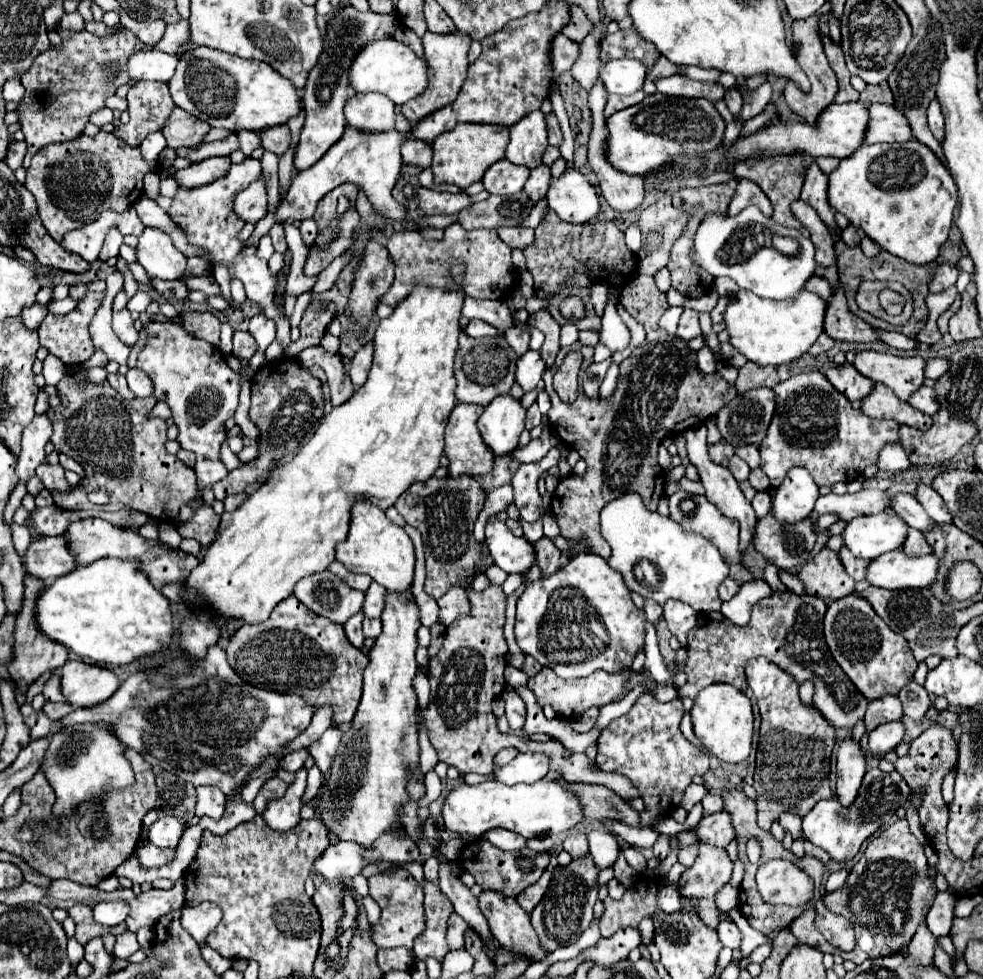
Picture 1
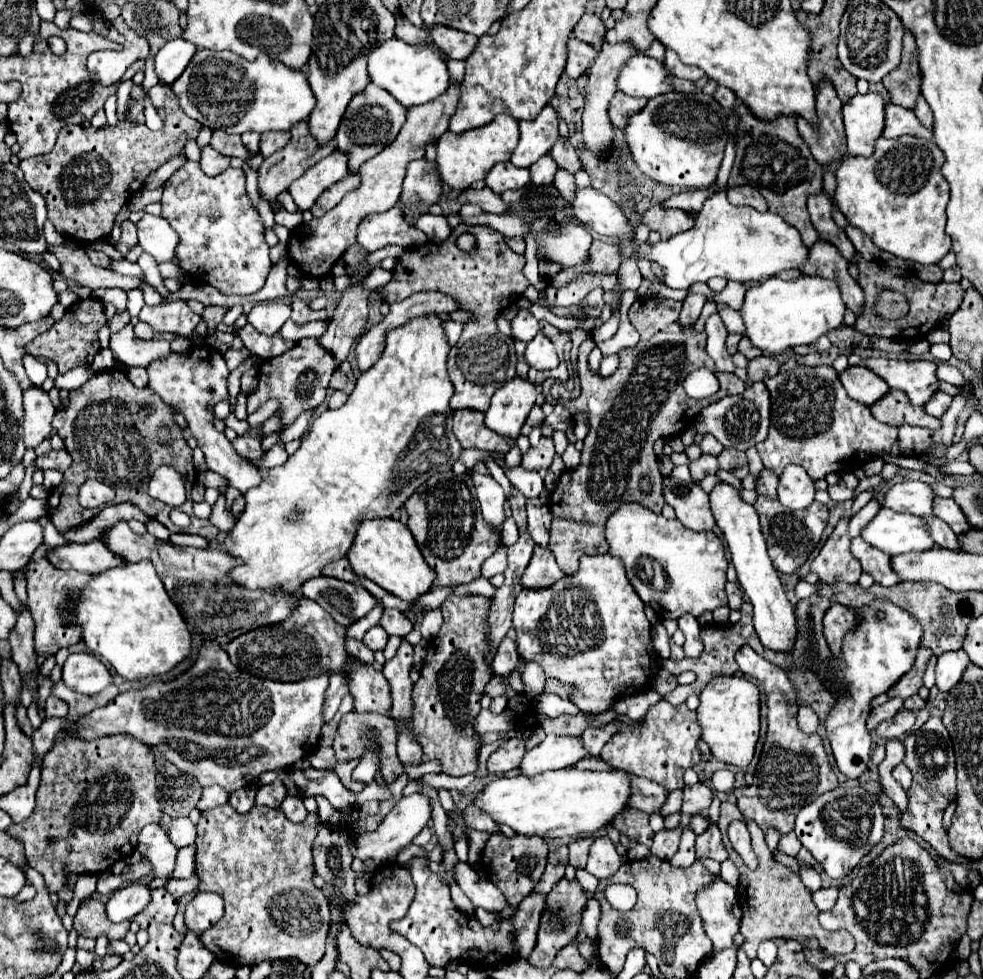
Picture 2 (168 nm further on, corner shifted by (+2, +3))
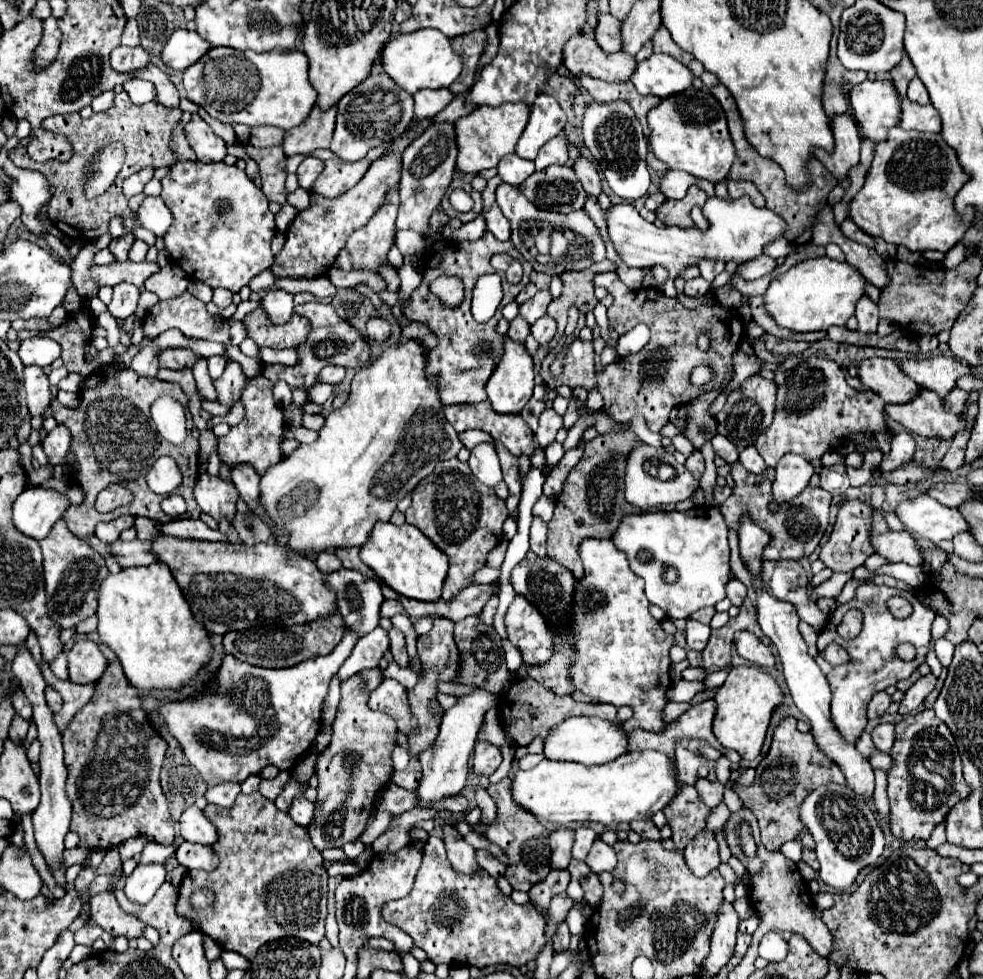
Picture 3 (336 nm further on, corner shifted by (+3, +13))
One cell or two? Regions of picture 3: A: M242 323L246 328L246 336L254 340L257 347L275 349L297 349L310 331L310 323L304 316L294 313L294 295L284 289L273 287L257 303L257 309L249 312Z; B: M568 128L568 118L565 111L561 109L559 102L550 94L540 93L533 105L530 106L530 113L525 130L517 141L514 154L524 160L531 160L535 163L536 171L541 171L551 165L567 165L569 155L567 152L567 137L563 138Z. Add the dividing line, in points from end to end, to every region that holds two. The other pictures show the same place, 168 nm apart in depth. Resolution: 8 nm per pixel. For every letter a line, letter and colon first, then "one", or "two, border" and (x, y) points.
A: two, border (257, 308), (260, 308), (269, 320), (278, 324), (289, 319), (293, 312)
B: two, border (562, 133), (560, 132), (547, 141), (538, 150), (534, 160)

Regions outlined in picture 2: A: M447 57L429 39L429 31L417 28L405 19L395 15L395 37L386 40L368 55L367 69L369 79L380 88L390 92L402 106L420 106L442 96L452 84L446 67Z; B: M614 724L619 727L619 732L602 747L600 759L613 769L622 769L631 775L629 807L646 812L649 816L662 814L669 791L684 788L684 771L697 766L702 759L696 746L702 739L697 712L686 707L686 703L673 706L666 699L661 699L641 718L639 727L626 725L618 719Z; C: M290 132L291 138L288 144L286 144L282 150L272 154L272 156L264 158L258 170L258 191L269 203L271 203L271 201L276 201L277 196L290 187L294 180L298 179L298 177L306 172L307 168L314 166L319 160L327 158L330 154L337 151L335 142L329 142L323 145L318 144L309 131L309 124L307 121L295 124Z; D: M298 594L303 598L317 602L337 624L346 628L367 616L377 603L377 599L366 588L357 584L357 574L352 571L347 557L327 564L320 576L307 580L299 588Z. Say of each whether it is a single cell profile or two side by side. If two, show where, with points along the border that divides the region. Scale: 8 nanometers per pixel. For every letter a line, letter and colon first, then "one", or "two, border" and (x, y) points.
A: two, border (394, 37), (413, 44), (429, 40)
B: two, border (631, 775), (646, 777), (655, 783), (660, 783), (669, 790)
C: one
D: two, border (321, 575), (338, 577), (343, 581), (356, 583)

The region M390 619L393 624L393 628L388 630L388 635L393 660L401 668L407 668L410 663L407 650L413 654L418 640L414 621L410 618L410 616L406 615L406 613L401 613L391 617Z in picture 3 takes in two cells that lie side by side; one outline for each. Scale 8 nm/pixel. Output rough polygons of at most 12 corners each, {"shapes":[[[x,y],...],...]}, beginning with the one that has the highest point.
{"shapes":[[[406,613],[391,617],[396,630],[404,634],[406,647],[415,652],[418,635]],[[388,630],[393,660],[401,668],[409,666],[404,634]]]}

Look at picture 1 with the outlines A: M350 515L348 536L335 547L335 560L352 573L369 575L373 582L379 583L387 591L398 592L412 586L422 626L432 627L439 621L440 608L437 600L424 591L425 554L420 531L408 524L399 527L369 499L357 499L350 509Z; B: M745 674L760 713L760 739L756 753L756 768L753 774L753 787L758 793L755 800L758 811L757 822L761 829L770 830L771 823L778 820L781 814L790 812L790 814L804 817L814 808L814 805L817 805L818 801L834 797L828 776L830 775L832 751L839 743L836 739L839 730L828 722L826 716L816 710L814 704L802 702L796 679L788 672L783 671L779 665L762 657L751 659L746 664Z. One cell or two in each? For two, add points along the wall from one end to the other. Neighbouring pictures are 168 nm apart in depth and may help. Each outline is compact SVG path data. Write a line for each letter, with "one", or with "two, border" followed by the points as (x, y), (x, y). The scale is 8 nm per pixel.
A: two, border (403, 527), (414, 548), (414, 574), (411, 585)
B: one

